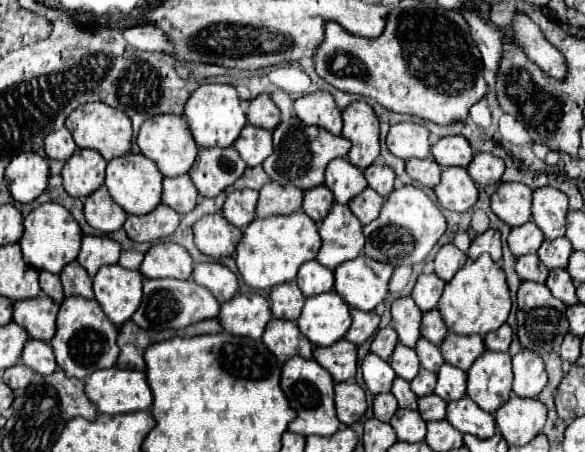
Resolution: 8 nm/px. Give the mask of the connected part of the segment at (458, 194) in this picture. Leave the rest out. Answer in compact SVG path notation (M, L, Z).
M444 167L442 181L434 187L436 197L444 209L470 211L478 201L476 183L470 179L464 167Z

